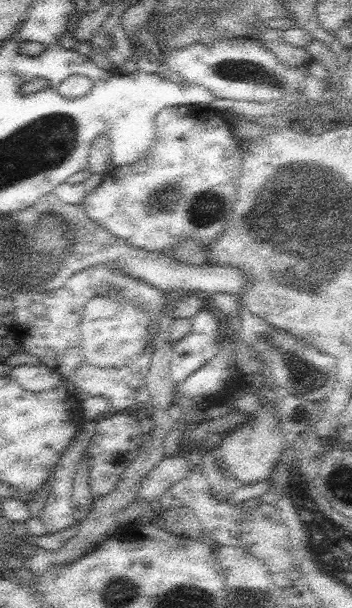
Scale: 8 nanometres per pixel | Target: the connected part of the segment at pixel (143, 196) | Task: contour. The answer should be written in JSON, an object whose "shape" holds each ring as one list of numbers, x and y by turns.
{"shape":[[184,104,163,108,156,116,155,122,155,144,151,148,151,152,147,154,147,160,137,162,135,164,125,164,125,166,113,167,108,173,103,175,101,183,97,185,85,197,84,208,90,220,93,220,98,226,105,228,115,237,127,240,129,244,136,248,143,248,147,251,173,251,185,237,187,239,195,238,199,240,203,249,211,249,212,241,220,234,224,233,226,224,232,216,232,209,237,202,237,180,241,174,241,164,243,164,245,144,235,139,231,120,226,117,222,111,202,104]]}

